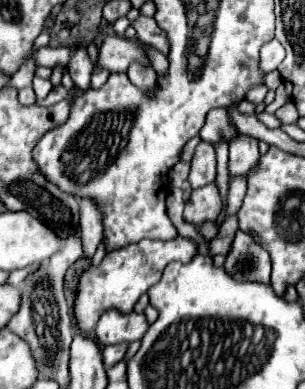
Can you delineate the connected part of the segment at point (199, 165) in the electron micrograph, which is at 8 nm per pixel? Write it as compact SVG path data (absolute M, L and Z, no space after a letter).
M202 140L196 146L194 158L192 158L192 170L190 170L188 182L192 188L202 188L204 184L214 182L214 178L216 178L216 152L212 144Z

